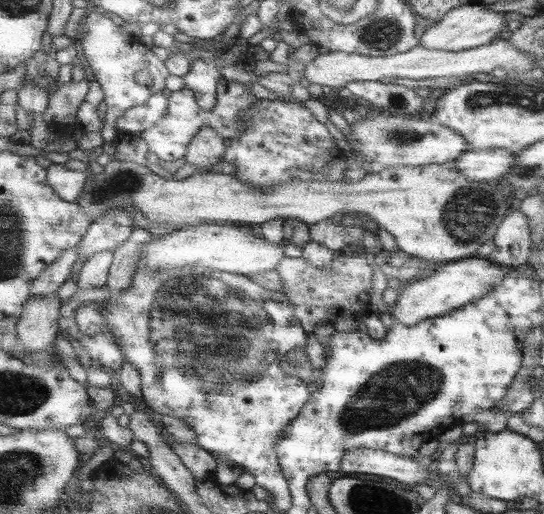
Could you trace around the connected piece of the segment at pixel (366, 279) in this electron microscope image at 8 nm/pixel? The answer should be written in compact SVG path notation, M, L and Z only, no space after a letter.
M340 254L336 262L330 264L332 268L316 268L304 258L284 258L276 272L282 276L284 288L282 294L288 296L288 300L294 304L294 314L302 322L302 326L308 330L316 330L318 324L334 324L338 318L358 316L364 320L372 314L370 310L370 298L372 298L372 266L366 262L364 254L350 258L346 254Z

